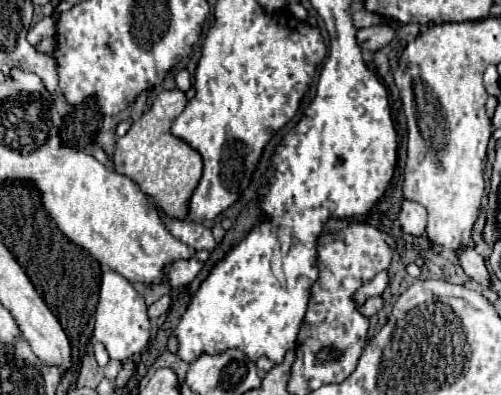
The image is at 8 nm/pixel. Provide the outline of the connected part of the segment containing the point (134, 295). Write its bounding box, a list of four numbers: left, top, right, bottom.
[93,271,151,361]

